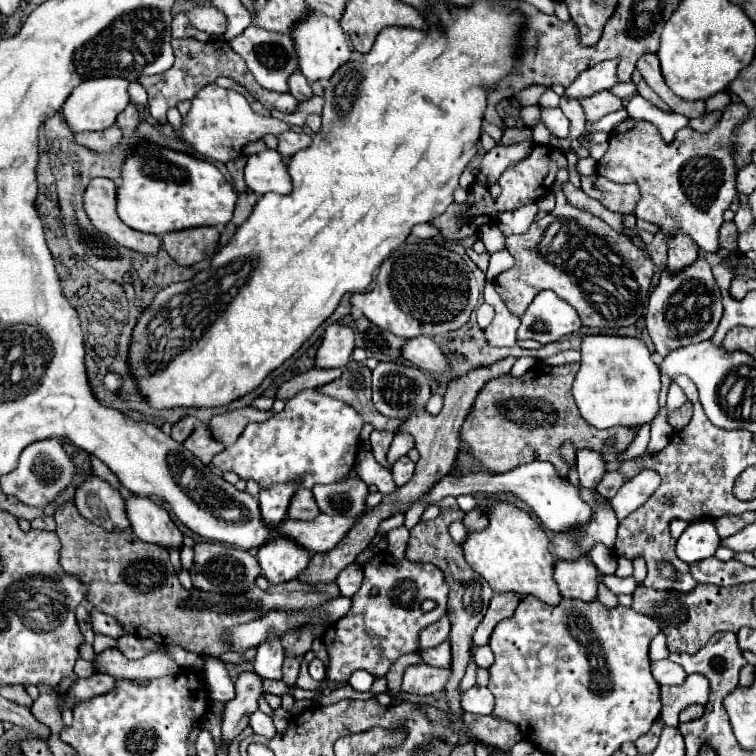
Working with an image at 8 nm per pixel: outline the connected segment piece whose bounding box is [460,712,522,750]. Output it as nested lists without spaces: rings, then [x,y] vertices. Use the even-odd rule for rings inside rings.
[[[462,714],[462,724],[468,728],[470,736],[478,742],[496,746],[500,750],[510,750],[516,742],[522,740],[522,734],[516,726],[510,722],[500,722],[490,716],[480,716],[480,714]]]

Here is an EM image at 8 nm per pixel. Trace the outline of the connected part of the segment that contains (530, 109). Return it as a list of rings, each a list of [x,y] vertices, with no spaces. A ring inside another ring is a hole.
[[[527,106],[521,111],[521,118],[526,127],[532,128],[538,122],[540,114],[539,106]]]

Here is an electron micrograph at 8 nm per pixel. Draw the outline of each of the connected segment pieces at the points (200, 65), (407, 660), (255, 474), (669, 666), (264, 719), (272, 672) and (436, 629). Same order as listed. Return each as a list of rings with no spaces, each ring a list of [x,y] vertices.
[[[182,38],[182,40],[172,40],[172,48],[174,48],[174,66],[170,70],[166,70],[164,74],[156,74],[156,76],[148,76],[148,78],[138,78],[138,82],[142,82],[142,86],[148,92],[148,108],[150,108],[150,116],[158,122],[164,124],[166,122],[166,112],[170,108],[174,108],[178,102],[182,100],[192,100],[206,84],[216,82],[218,76],[226,76],[236,80],[238,84],[242,84],[256,100],[260,100],[268,110],[280,110],[280,112],[294,112],[298,100],[286,92],[272,92],[262,88],[256,78],[252,78],[252,72],[246,68],[246,62],[236,56],[236,52],[228,46],[226,40],[218,38],[218,40],[208,40],[208,42],[200,42],[194,38]]]
[[[404,654],[400,656],[388,670],[386,674],[386,680],[388,680],[388,694],[392,698],[392,706],[398,706],[400,702],[404,702],[400,698],[400,692],[402,692],[402,674],[404,674],[404,668],[410,666],[410,664],[420,664],[422,658],[418,654]]]
[[[302,390],[300,394],[296,394],[286,402],[282,414],[272,414],[264,422],[248,424],[232,446],[224,448],[212,458],[212,464],[222,472],[233,471],[238,472],[240,478],[254,478],[262,488],[298,480],[298,488],[310,490],[314,484],[338,482],[354,468],[360,442],[358,436],[362,426],[364,426],[362,418],[348,404],[324,394],[316,394],[316,390]]]
[[[660,660],[660,662],[652,662],[652,676],[656,678],[658,684],[680,684],[686,678],[686,672],[682,670],[682,666],[670,662],[670,660]]]
[[[256,710],[252,716],[250,716],[250,726],[254,730],[254,734],[260,734],[260,736],[266,736],[268,740],[272,740],[276,736],[276,728],[274,728],[274,722],[268,714]]]
[[[270,632],[268,638],[258,646],[258,654],[254,658],[254,672],[262,678],[282,680],[282,660],[284,646],[276,632]]]
[[[444,616],[440,622],[436,622],[436,624],[428,626],[428,628],[424,628],[424,630],[420,632],[420,646],[418,646],[416,652],[422,654],[424,650],[430,650],[430,648],[442,644],[442,642],[448,638],[448,630],[450,630],[450,626],[448,626],[448,618],[446,618],[446,616]]]

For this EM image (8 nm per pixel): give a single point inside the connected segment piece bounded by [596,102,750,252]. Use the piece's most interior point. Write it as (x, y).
(687, 184)

